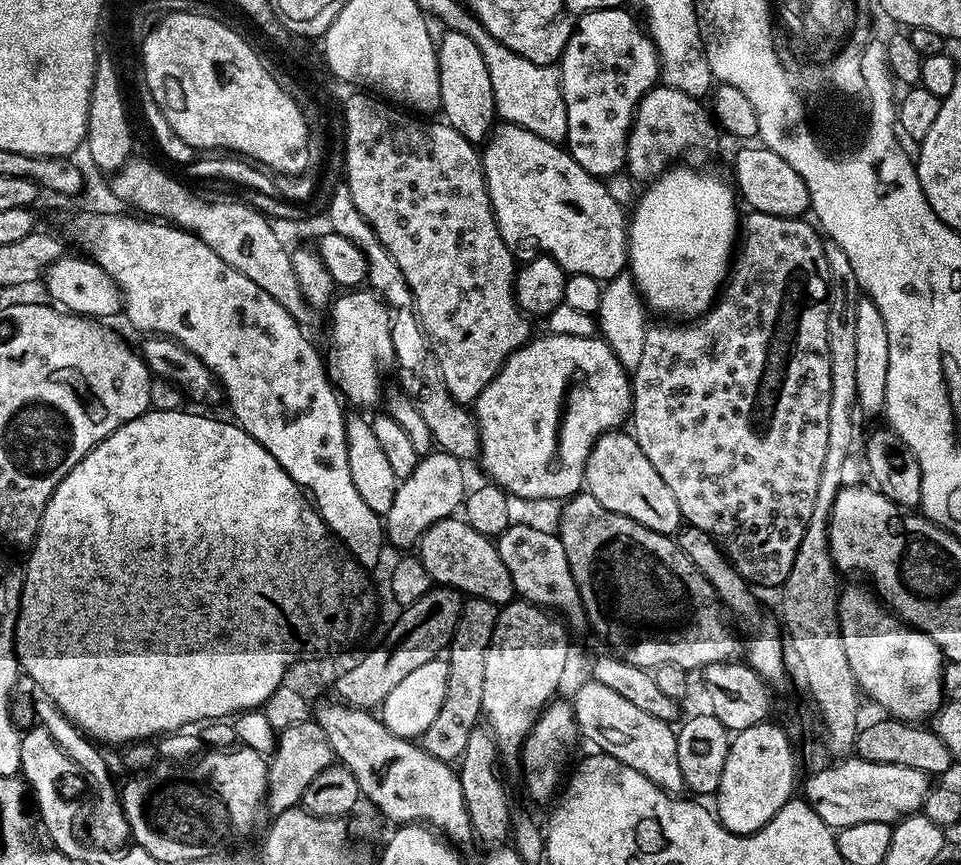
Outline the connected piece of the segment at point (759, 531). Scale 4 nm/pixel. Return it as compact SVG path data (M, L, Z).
M749 211L749 212L748 212L748 213L747 213L747 215L748 215L748 217L746 217L746 218L745 218L745 220L744 220L744 217L743 217L743 219L741 219L741 220L740 220L740 221L739 221L739 224L738 224L738 251L737 251L737 252L736 252L736 253L735 253L735 256L734 256L734 259L733 259L733 261L732 261L732 263L731 263L731 265L730 265L730 271L729 271L729 274L728 274L728 278L727 278L727 281L726 281L726 283L725 283L725 284L724 284L724 285L723 285L723 287L721 287L721 289L720 289L720 291L719 291L719 293L718 293L718 295L717 295L717 297L716 297L716 303L715 303L715 304L713 304L713 305L712 305L712 307L711 307L711 308L709 308L709 309L708 309L708 311L707 311L707 312L705 312L705 313L704 313L704 315L703 315L703 316L698 316L698 317L695 317L695 318L692 318L692 319L689 319L689 320L688 320L688 321L687 321L687 322L668 322L668 323L672 323L672 324L656 324L656 323L653 323L653 324L652 324L652 325L651 325L651 327L649 327L649 329L648 329L648 333L647 333L647 334L646 334L646 343L645 343L645 344L644 344L644 346L643 346L643 349L642 349L642 359L640 359L640 361L639 361L639 362L638 362L638 366L637 366L637 367L636 367L636 368L633 368L633 369L631 369L631 372L630 372L630 379L631 379L631 382L632 382L632 414L631 414L631 417L630 417L630 425L631 425L631 424L632 424L632 428L631 428L631 427L630 427L630 434L631 434L631 435L632 435L632 436L633 436L633 438L634 438L634 439L636 439L636 441L637 441L637 442L638 442L638 446L642 446L642 454L646 454L646 458L650 458L650 466L654 466L654 470L658 470L658 474L659 474L659 475L660 475L660 477L662 477L662 482L666 482L666 486L670 486L670 491L672 491L672 492L673 492L673 493L674 493L674 502L678 502L678 510L679 510L679 511L680 511L680 514L681 514L681 517L683 517L683 519L684 519L684 520L685 520L685 521L687 521L687 523L688 523L688 524L689 524L689 525L691 525L691 527L693 527L693 528L697 528L697 529L698 529L698 530L706 530L706 534L710 534L710 535L711 535L711 536L712 536L712 539L713 539L713 540L715 540L715 541L716 541L716 543L717 543L717 544L719 544L719 545L720 545L720 547L721 547L721 548L723 548L723 549L724 549L724 554L725 554L725 556L727 556L727 557L728 557L728 559L729 559L729 560L731 560L731 561L732 561L732 565L734 565L734 566L735 566L735 568L736 568L736 569L737 569L737 570L739 570L739 571L740 571L740 575L741 575L741 576L743 576L743 577L744 577L744 579L745 579L745 580L747 580L747 581L748 581L748 583L749 583L749 585L752 585L752 586L757 586L757 585L756 585L756 584L761 584L761 586L762 586L762 587L764 587L764 588L773 588L773 590L776 590L776 589L779 589L779 588L780 588L780 587L781 587L781 586L782 586L782 585L783 585L783 584L784 584L784 583L785 583L785 582L786 582L786 578L787 578L787 577L788 577L788 575L789 575L789 574L790 574L790 566L794 566L794 554L798 554L798 546L802 546L802 534L806 534L806 522L810 522L810 514L814 514L814 497L816 497L816 496L817 496L817 495L818 495L818 482L819 482L819 480L821 480L821 478L822 478L822 462L826 462L826 434L827 434L827 432L829 432L829 430L830 430L830 350L829 350L829 349L828 349L828 347L827 347L827 346L826 346L826 318L827 318L827 317L828 317L828 267L827 267L827 266L826 266L826 258L825 258L825 257L824 257L824 240L823 240L823 239L822 239L822 236L821 236L821 233L820 233L820 232L819 232L819 231L817 231L817 229L816 229L816 228L815 228L815 227L813 227L813 225L812 225L812 224L811 224L811 223L809 223L809 224L810 224L810 225L808 225L808 224L807 224L807 222L806 222L806 221L807 221L807 219L804 219L804 218L797 218L797 217L795 217L795 216L775 216L775 215L774 215L774 214L762 214L762 213L761 213L761 212L753 212L753 211Z

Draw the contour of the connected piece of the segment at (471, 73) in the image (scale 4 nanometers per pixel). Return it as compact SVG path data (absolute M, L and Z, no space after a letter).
M445 31L442 36L436 44L436 61L440 67L438 78L443 119L468 140L483 141L492 131L498 115L482 51L465 34Z

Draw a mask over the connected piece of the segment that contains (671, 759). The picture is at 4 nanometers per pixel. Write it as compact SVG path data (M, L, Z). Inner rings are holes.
M591 678L585 680L585 684L578 685L576 693L570 696L581 737L597 744L603 755L618 758L618 762L638 770L638 774L646 774L646 778L663 792L683 793L685 786L682 770L678 767L677 729L667 720L645 714L639 706L633 706L628 699L622 698L622 694L610 690L610 686Z

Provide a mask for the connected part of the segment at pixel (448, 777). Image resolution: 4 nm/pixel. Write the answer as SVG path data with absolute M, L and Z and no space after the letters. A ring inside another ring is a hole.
M335 702L336 704L315 705L314 719L316 725L322 730L324 741L332 748L332 755L345 768L354 774L360 787L361 797L367 803L376 807L377 813L393 825L418 824L423 822L427 827L437 831L447 838L453 845L461 846L467 840L473 839L470 826L470 814L466 810L466 798L462 794L462 782L457 769L451 763L434 758L419 743L411 739L395 736L380 721L379 715L373 714L366 708L351 708L349 704Z

